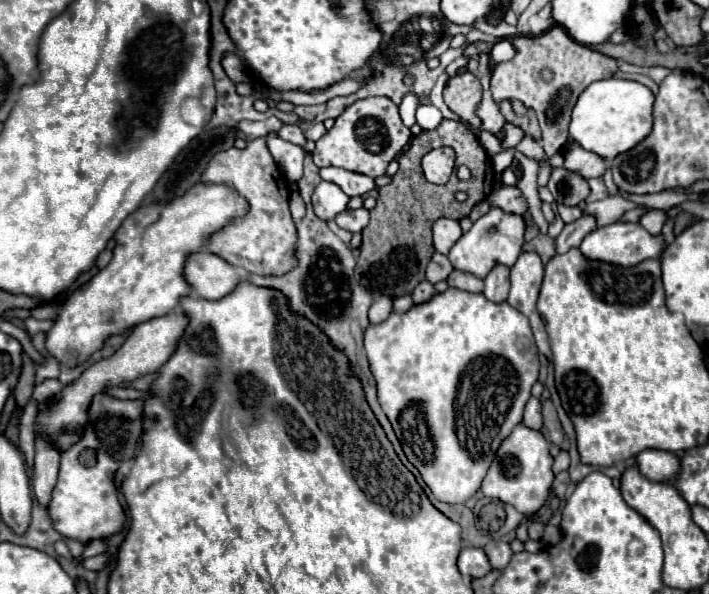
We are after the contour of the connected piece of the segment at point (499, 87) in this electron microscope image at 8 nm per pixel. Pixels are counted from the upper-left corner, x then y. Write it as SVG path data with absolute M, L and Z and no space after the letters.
M553 26L551 30L547 30L545 34L539 36L517 36L511 40L511 44L515 46L517 54L509 60L509 62L501 62L495 66L493 74L491 74L491 94L495 102L501 100L521 100L527 108L533 108L537 112L541 130L543 130L543 146L545 152L549 156L557 154L565 142L569 140L569 122L571 122L571 110L579 98L579 94L597 80L605 80L611 78L617 72L617 60L603 56L595 50L589 50L587 46L577 44L573 38L567 36L567 32L561 26Z

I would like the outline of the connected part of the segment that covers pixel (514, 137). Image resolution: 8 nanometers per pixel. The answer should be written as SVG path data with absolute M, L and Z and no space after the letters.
M507 124L507 126L505 126L505 136L503 136L501 148L503 148L503 150L515 148L515 146L519 144L521 136L523 136L523 130L521 130L521 128L517 128L517 126L513 126L513 124Z

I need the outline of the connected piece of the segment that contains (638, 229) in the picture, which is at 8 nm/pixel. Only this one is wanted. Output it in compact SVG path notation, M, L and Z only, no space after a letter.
M613 222L609 226L597 228L589 236L585 236L585 240L581 242L579 248L581 248L581 252L585 252L585 256L593 256L593 260L609 260L609 264L633 266L633 264L639 264L641 260L647 260L647 258L661 258L667 244L663 240L663 234L653 236L639 222L637 224Z

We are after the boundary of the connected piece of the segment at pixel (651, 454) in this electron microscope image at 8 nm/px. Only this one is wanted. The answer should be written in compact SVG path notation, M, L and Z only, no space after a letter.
M643 450L637 456L637 466L641 474L655 482L671 482L679 474L681 460L677 454L667 450Z

